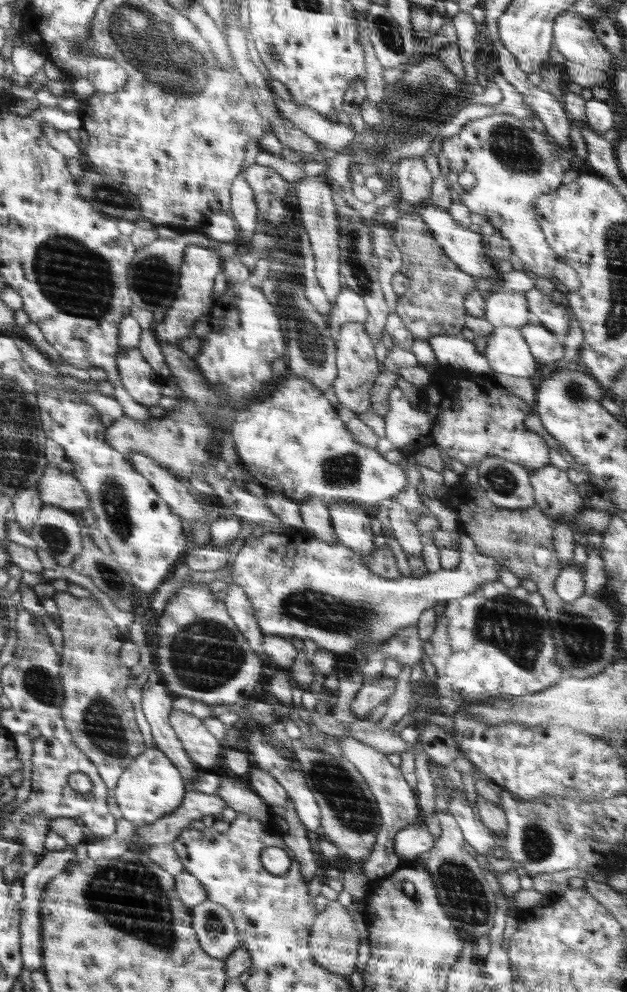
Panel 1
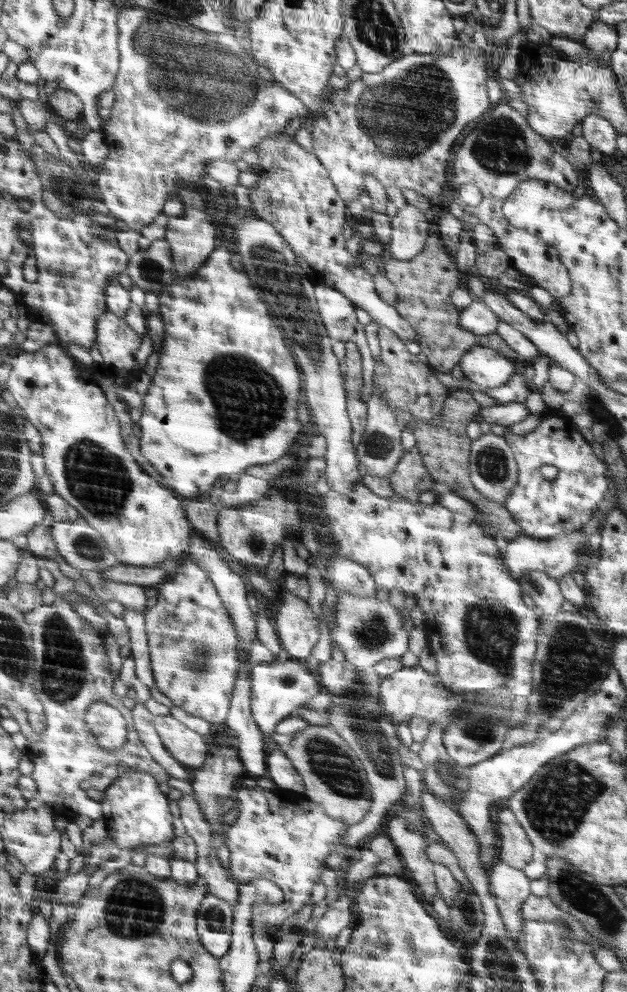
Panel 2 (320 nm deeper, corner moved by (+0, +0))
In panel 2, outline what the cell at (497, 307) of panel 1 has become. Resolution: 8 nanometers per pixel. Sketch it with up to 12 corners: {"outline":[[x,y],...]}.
{"outline":[[482,300],[460,310],[460,327],[485,336],[501,320]]}

